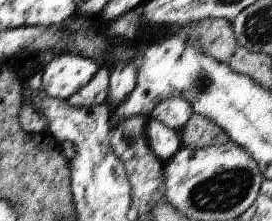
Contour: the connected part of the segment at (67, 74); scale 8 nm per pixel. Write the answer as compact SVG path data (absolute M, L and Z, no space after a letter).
M63 53L44 66L41 89L51 98L67 101L89 84L100 62L81 54Z

